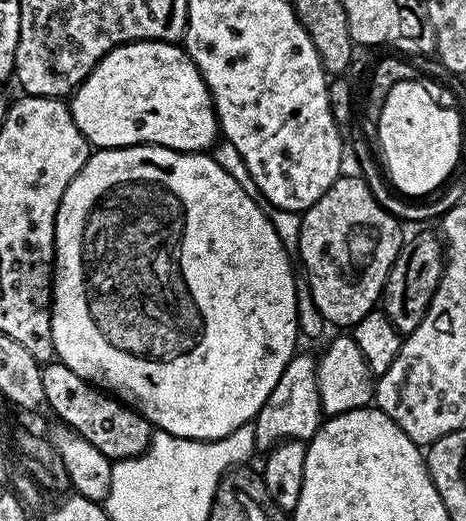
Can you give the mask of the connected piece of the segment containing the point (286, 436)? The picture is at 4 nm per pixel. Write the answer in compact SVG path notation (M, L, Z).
M297 354L288 363L286 370L282 370L282 378L278 378L278 386L274 386L274 390L270 390L266 402L261 406L260 413L257 414L254 421L257 449L271 450L281 444L283 440L307 442L319 430L322 413L318 382L316 381L317 363L315 355Z

